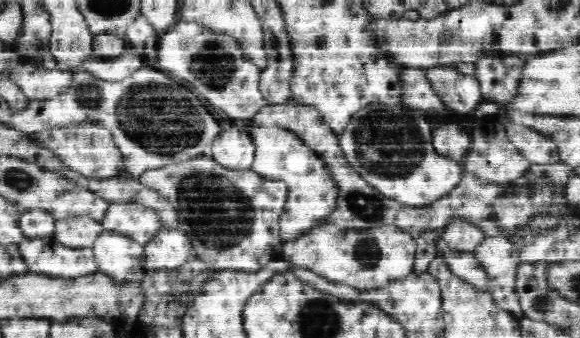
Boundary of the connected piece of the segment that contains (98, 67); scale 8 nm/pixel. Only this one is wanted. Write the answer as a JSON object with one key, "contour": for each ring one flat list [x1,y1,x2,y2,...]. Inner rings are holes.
{"contour":[[125,52,123,56,117,56,117,58,87,58,83,66,87,66,87,71,91,70,95,76,103,80,117,81,143,68,145,62,143,62,143,56]]}

